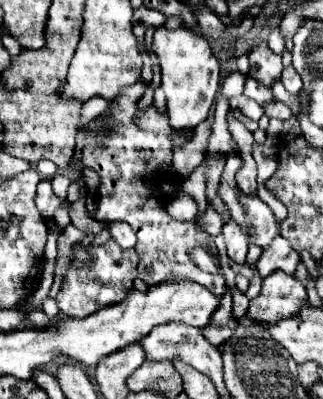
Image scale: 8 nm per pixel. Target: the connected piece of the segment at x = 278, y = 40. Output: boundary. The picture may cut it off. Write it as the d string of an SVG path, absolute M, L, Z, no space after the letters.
M274 29L270 35L268 35L268 47L274 51L274 53L282 53L286 47L284 47L284 39L282 39L282 35L280 35L280 31L278 29Z

